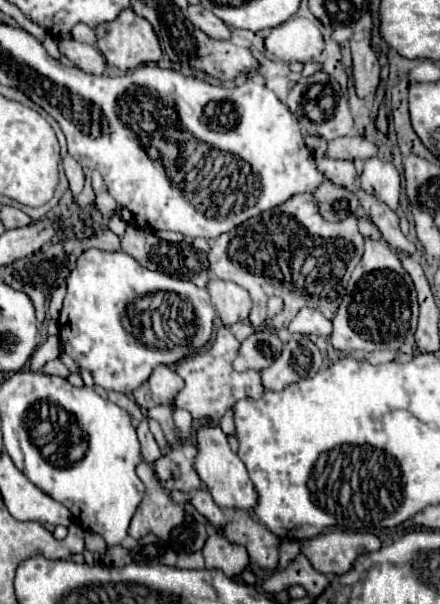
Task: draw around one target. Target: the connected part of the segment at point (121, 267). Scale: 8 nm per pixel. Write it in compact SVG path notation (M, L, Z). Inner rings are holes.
M85 250L67 280L67 296L59 314L59 338L63 342L63 352L69 354L81 368L89 370L97 386L131 396L131 392L151 376L151 370L155 366L175 364L187 354L203 348L213 332L213 316L215 316L215 310L211 306L211 300L205 288L199 288L189 280L179 280L179 278L171 278L169 274L147 270L125 252ZM157 292L163 292L159 308L167 308L167 314L163 314L161 324L153 324L153 328L157 326L155 336L145 338L145 330L143 328L133 330L131 320L127 320L127 326L123 326L125 306L141 296L147 296L147 294L153 296Z

